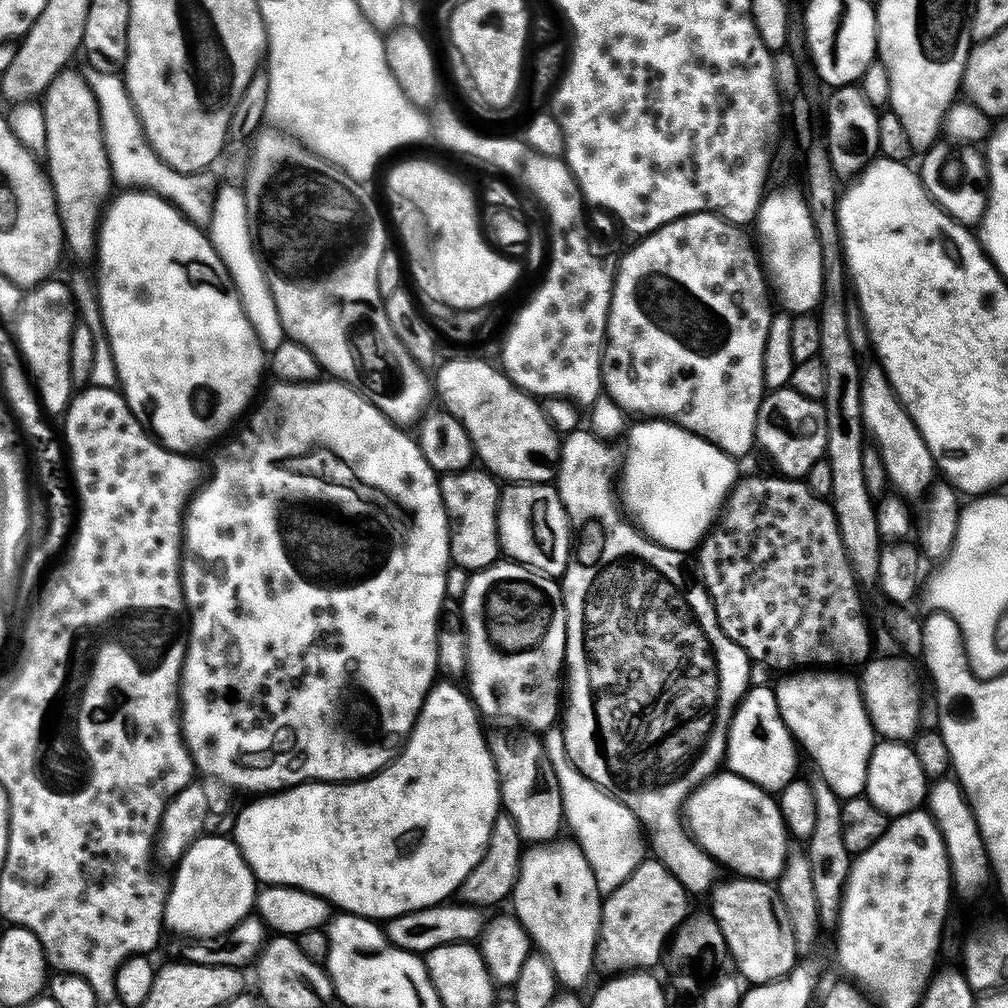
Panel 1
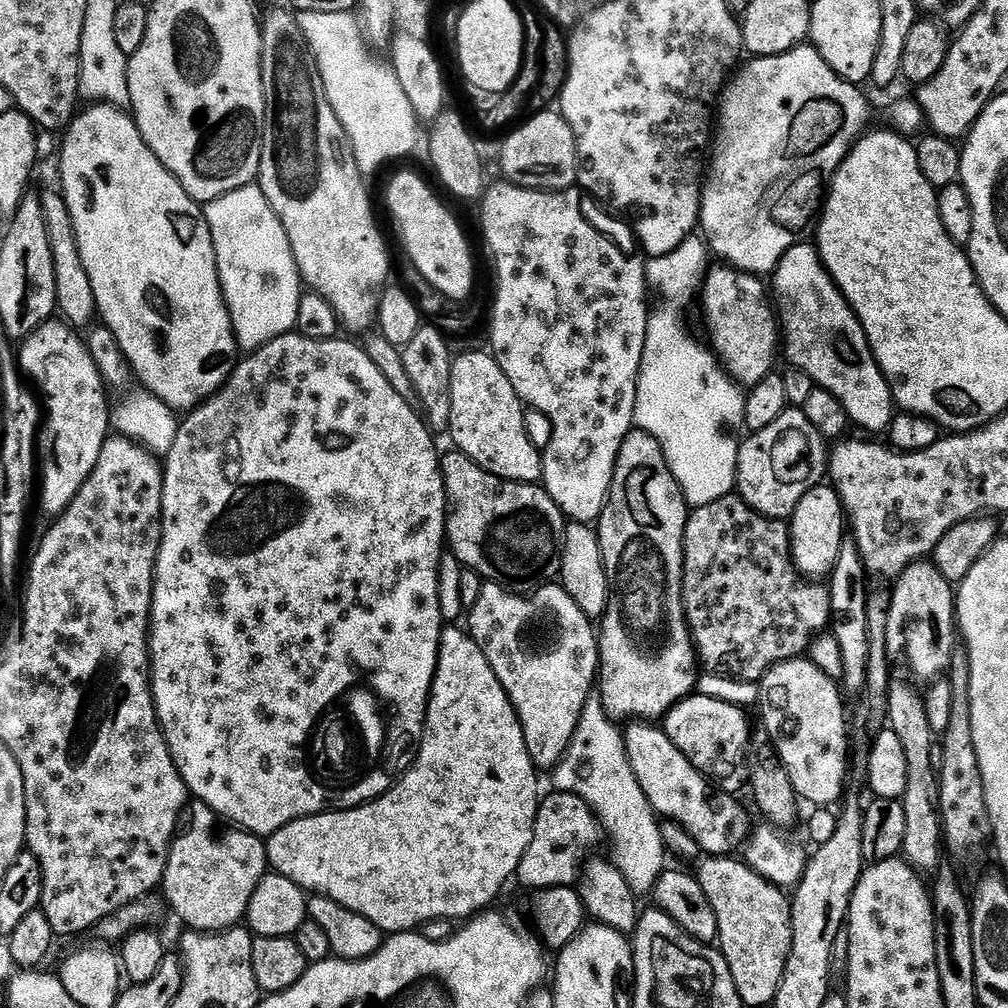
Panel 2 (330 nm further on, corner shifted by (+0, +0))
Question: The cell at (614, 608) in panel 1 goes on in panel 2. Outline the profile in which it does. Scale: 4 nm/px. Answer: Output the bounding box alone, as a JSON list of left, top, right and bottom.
[598,430,698,718]

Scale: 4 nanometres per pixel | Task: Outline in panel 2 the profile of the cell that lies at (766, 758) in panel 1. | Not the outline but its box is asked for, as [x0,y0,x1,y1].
[662,694,750,790]

